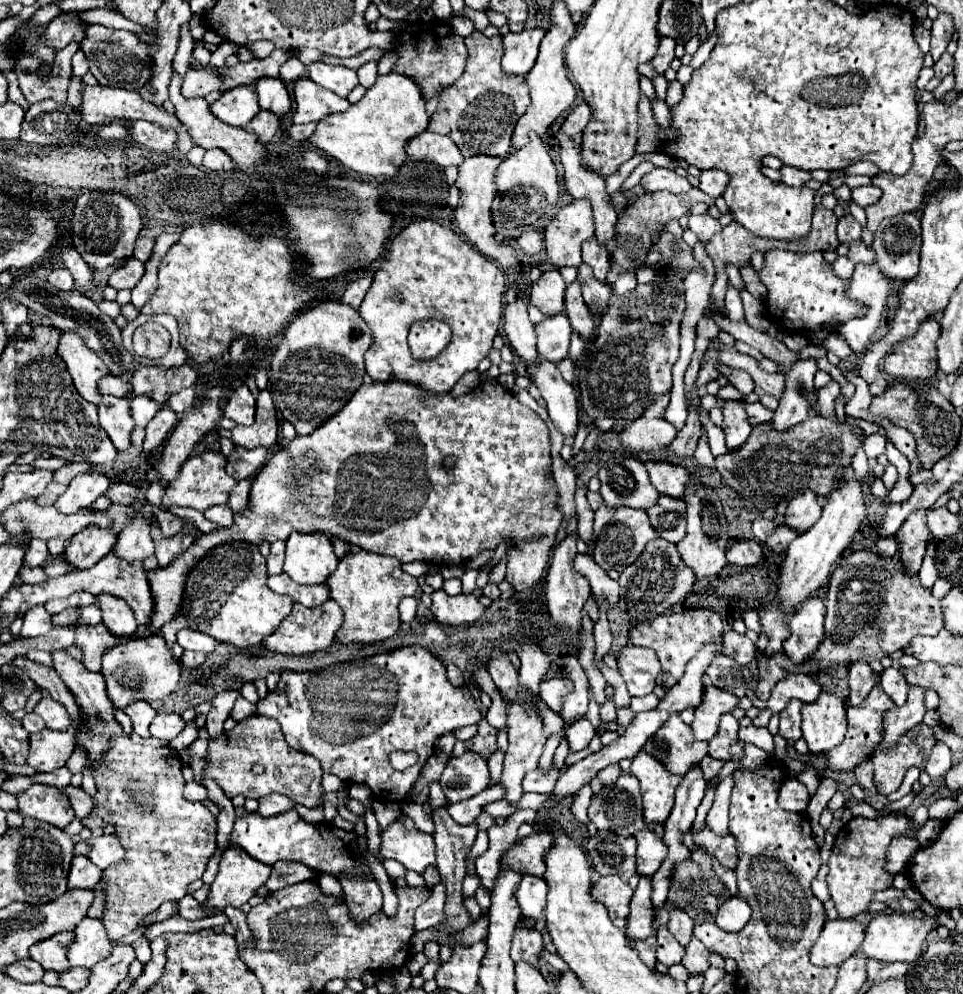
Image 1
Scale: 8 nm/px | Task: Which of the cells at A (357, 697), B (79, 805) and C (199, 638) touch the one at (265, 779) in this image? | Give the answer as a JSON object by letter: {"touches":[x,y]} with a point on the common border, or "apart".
{"A":{"touches":[288,743]},"B":"apart","C":"apart"}

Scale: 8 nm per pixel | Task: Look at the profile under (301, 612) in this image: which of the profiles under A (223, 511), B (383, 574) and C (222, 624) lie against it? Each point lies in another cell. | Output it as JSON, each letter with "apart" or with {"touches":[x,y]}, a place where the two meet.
{"A":"apart","B":{"touches":[341,613]},"C":{"touches":[280,622]}}

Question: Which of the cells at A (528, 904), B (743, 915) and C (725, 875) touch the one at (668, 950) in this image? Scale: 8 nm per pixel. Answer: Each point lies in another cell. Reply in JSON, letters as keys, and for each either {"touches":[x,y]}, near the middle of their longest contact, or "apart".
{"A":"apart","B":"apart","C":"apart"}

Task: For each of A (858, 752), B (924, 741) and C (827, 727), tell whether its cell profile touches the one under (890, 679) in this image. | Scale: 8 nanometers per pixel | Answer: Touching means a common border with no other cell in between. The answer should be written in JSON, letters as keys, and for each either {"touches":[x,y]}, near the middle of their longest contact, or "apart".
{"A":{"touches":[887,694]},"B":"apart","C":"apart"}

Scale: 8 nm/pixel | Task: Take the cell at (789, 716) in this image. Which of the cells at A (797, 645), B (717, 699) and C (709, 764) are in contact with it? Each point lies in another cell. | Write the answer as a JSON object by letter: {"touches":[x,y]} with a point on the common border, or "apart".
{"A":"apart","B":"apart","C":"apart"}

